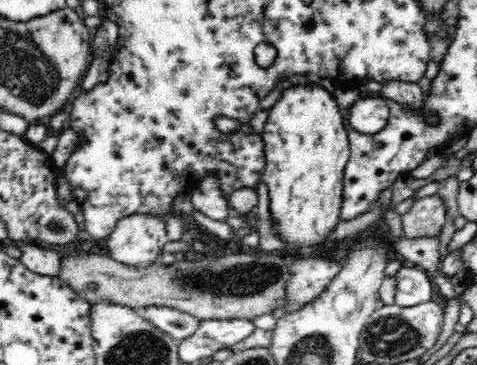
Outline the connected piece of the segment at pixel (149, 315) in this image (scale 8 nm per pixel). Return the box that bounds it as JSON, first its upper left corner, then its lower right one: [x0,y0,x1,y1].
[141,306,202,341]

